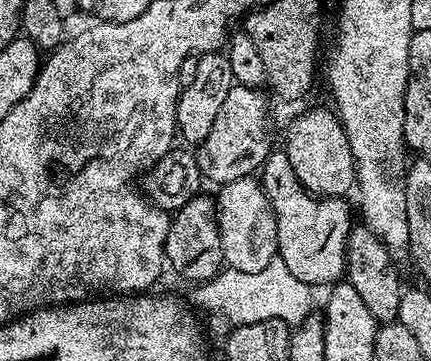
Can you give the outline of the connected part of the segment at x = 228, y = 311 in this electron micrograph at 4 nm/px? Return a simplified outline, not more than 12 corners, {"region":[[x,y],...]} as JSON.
{"region":[[281,258],[223,268],[189,298],[233,326],[298,326],[314,291]]}

